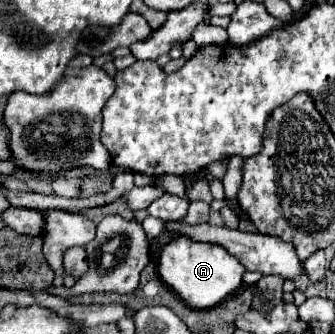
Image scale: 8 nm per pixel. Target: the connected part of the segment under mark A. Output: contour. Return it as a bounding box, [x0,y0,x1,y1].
[158,237,242,309]

